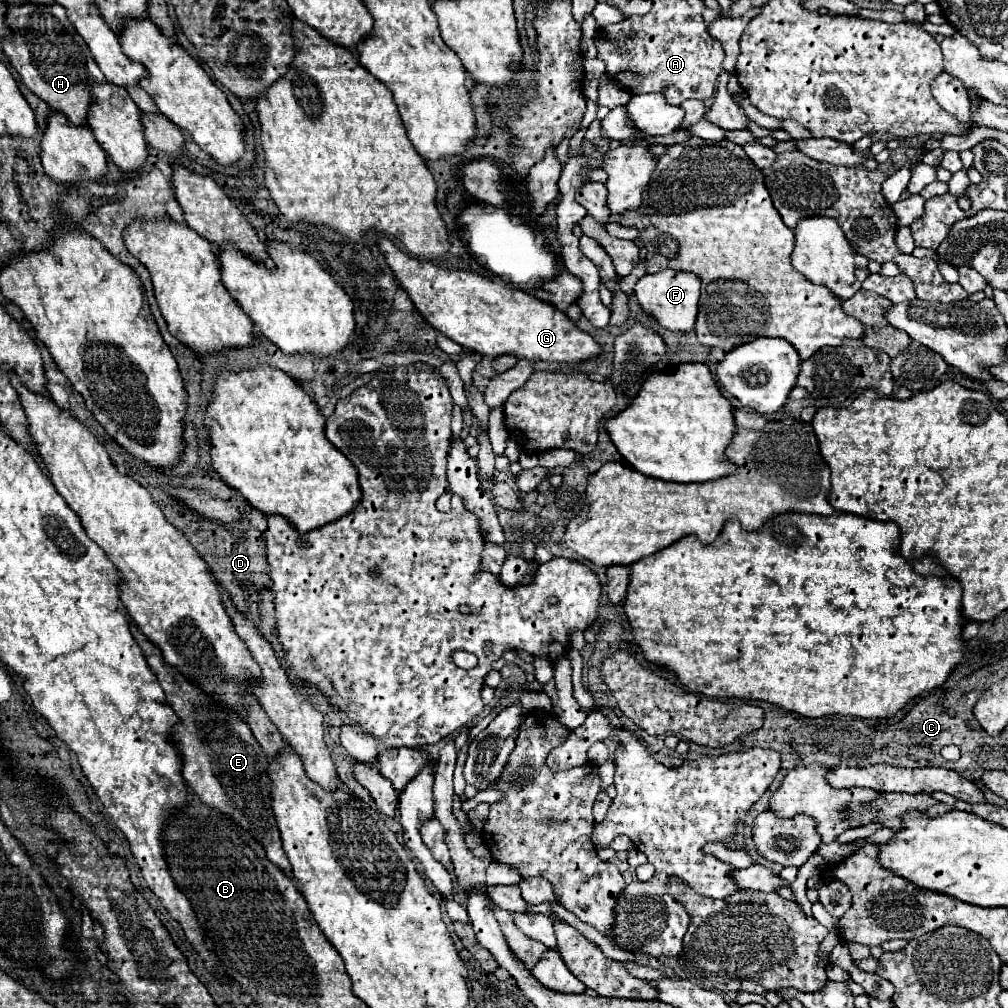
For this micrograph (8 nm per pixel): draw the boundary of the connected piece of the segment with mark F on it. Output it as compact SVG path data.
M660 271L652 275L644 275L636 285L634 285L636 299L642 307L644 313L648 313L652 319L658 321L668 331L680 331L688 333L694 331L694 321L698 313L698 297L700 297L700 281L698 277L686 273L686 271Z

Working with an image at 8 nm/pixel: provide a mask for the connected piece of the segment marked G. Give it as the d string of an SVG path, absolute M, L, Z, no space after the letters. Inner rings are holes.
M376 237L378 249L384 253L384 259L392 273L396 275L400 287L408 293L410 301L414 303L416 311L422 315L422 319L432 325L436 331L444 333L448 339L456 341L464 349L488 355L488 357L498 357L498 355L516 355L520 359L540 359L540 361L554 361L554 363L578 363L582 359L598 355L602 349L600 345L584 331L580 331L562 311L552 307L550 303L544 303L522 289L512 289L506 285L500 285L492 279L486 279L474 271L466 269L446 269L440 265L434 265L432 261L418 259L410 253L400 251L390 239Z

